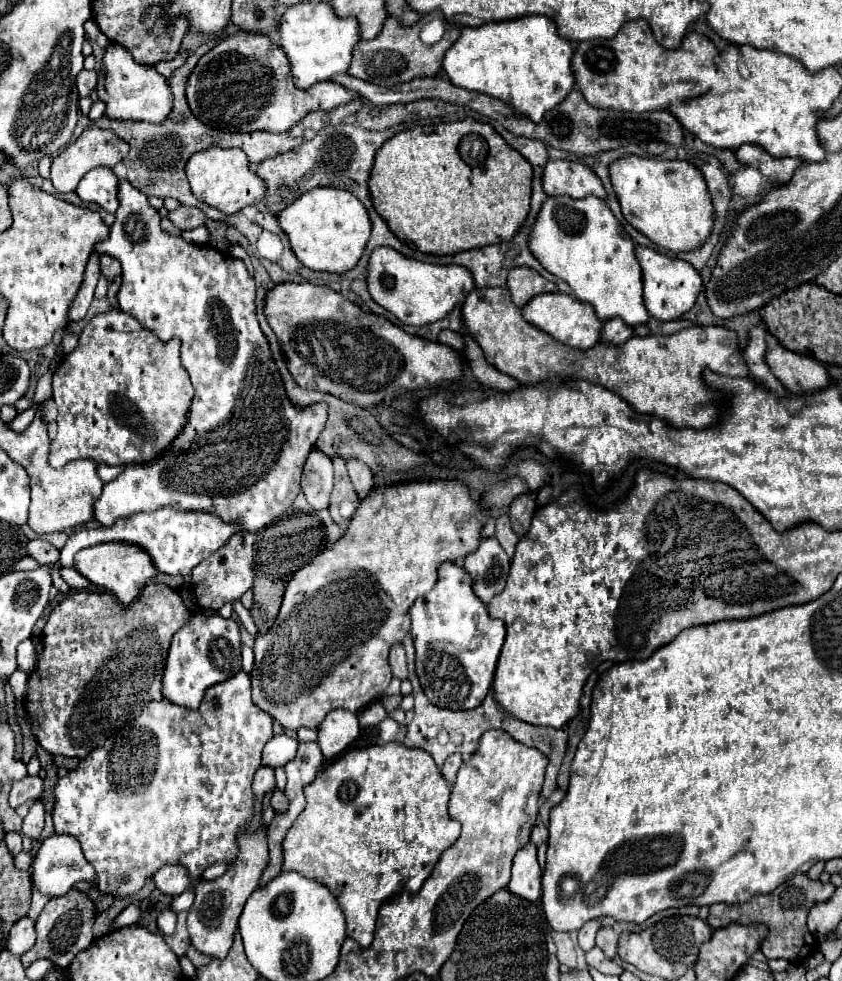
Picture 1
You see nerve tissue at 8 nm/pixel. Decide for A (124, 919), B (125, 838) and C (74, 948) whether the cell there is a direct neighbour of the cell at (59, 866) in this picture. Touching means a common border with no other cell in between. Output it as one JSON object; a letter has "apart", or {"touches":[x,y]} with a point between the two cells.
{"A":"apart","B":{"touches":[81,852]},"C":{"touches":[62,894]}}

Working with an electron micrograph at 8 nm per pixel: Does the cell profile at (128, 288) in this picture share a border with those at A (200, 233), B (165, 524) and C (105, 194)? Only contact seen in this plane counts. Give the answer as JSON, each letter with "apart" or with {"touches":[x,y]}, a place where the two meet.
{"A":{"touches":[193,241]},"B":{"touches":[176,509]},"C":{"touches":[117,196]}}

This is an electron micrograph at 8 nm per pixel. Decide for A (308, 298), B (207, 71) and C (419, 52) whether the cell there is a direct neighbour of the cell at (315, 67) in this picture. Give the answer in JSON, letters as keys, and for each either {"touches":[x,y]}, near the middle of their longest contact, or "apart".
{"A":"apart","B":{"touches":[291,73]},"C":{"touches":[352,56]}}

